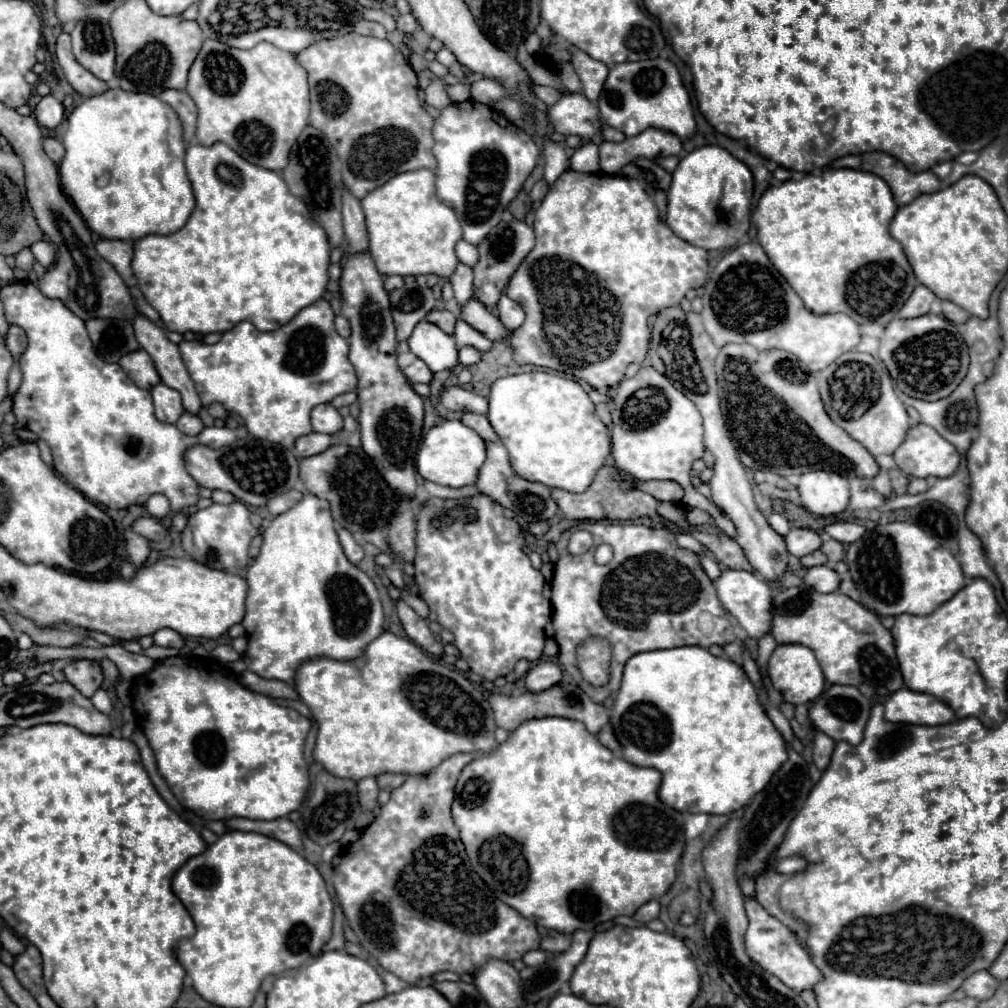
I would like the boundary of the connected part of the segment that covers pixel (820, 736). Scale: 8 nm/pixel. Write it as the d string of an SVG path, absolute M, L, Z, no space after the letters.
M817 730L815 732L815 740L813 740L813 762L815 762L815 766L819 770L827 768L833 748L835 748L835 740L831 740L827 734Z

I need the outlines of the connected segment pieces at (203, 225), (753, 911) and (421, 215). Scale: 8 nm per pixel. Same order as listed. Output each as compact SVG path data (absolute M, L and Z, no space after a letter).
M191 144L185 156L185 168L197 196L197 206L189 222L175 234L149 234L135 240L133 272L141 278L141 292L159 312L169 332L227 332L243 320L251 320L259 330L275 330L299 310L323 296L327 288L329 240L323 228L311 220L307 206L291 196L279 172L249 164L227 144L213 146Z
M751 878L741 880L741 890L745 890L745 896L747 896L745 910L747 910L747 918L749 918L749 928L745 932L745 948L747 948L747 954L751 956L751 960L755 960L763 970L777 976L783 984L787 984L795 992L813 988L823 978L823 974L811 962L811 956L807 954L807 950L797 942L797 938L791 934L791 930L787 926L783 926L779 920L775 920L771 914L767 914L765 908L755 900L755 882Z
M433 170L397 174L387 184L371 190L361 200L361 206L371 240L369 254L383 276L437 274L439 278L449 278L455 272L459 264L455 244L461 240L461 226L455 212L435 196Z

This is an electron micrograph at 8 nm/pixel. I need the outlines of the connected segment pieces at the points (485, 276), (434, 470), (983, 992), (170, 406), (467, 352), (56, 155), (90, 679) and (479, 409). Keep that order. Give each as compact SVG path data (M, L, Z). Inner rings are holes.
M511 220L495 226L489 232L489 236L479 244L479 262L473 268L475 298L483 302L487 308L493 308L499 302L499 296L503 294L509 278L513 276L513 272L525 260L525 256L531 252L533 246L535 246L535 234L533 234L533 228L529 228L525 222Z
M443 420L423 436L415 458L415 468L425 480L437 482L441 486L461 488L467 484L475 484L483 460L485 440L475 430L465 426L461 420Z
M981 970L981 972L971 974L963 982L963 988L965 988L967 996L977 998L977 1000L985 1000L985 998L991 998L993 996L993 992L997 988L997 980L987 970Z
M159 382L155 388L151 388L151 396L153 396L157 420L175 424L179 420L179 416L183 414L183 410L185 410L183 404L181 404L179 392L175 392L173 388Z
M471 346L459 350L459 360L461 360L463 366L471 366L471 364L475 364L475 362L479 362L479 358L481 358L481 352L475 350L475 348L471 348Z
M45 138L45 142L43 142L43 148L45 148L45 152L47 152L47 156L55 162L55 164L59 164L61 162L61 158L63 158L63 144L59 142L59 140L55 140L55 138Z
M73 660L63 672L67 682L71 682L87 698L91 698L103 684L101 664L97 660Z
M463 386L443 388L439 402L447 410L463 410L463 412L477 412L477 414L487 412L487 398L483 398L479 394L473 394L473 392L465 390Z

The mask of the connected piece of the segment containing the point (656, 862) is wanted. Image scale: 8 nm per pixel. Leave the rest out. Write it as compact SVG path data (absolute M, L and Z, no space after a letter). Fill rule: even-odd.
M531 718L519 724L517 730L511 732L511 736L497 746L495 752L483 754L481 758L475 758L471 764L467 764L457 780L455 786L455 800L451 806L453 820L459 828L459 838L463 840L465 852L469 856L469 862L473 870L481 876L481 880L495 892L499 900L503 900L507 906L515 908L523 918L533 920L535 924L557 930L557 932L577 932L577 930L591 930L597 924L609 922L617 916L633 916L639 906L645 902L661 896L667 892L667 888L673 884L677 872L675 864L679 862L685 838L683 838L683 816L667 808L659 798L657 790L661 784L661 774L655 768L641 768L635 766L621 756L615 756L609 748L605 748L595 734L587 732L583 724L577 720L567 718Z

